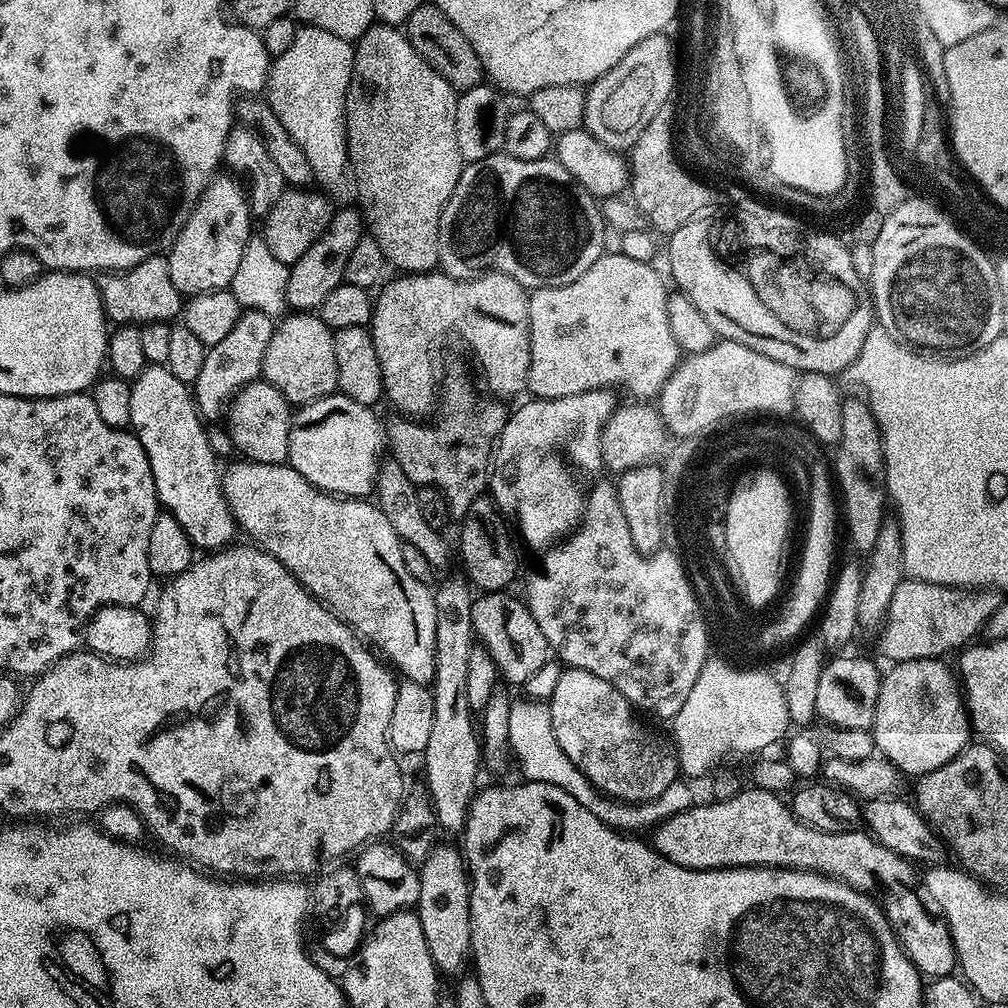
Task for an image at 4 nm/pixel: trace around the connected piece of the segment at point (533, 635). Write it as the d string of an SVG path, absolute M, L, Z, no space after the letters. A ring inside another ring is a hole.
M507 591L477 595L472 602L472 631L496 664L497 673L510 683L523 686L526 678L549 663L550 649L546 634L542 634L538 622L534 622L534 614L530 614L527 603L508 595Z

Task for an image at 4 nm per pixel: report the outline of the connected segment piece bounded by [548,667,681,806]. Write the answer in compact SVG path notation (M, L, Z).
M565 667L560 673L558 686L554 690L554 694L548 704L548 709L552 715L554 738L558 738L558 746L562 746L562 750L566 754L566 758L570 758L570 762L574 762L574 766L591 782L592 787L596 789L597 793L604 795L605 792L606 795L613 796L613 798L616 799L613 801L623 802L628 806L639 806L645 802L653 802L681 775L680 761L676 758L675 747L673 747L669 741L667 744L662 737L655 736L650 729L643 728L643 726L640 725L639 720L641 717L634 711L631 702L629 702L626 698L622 698L622 694L618 694L618 690L614 690L614 686L610 686L610 682L606 682L606 678L598 678L598 674L590 674L586 670Z

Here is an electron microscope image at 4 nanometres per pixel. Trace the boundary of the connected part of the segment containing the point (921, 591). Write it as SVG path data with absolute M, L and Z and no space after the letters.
M915 578L901 580L898 590L894 590L886 624L886 632L892 635L888 640L889 661L944 658L947 652L971 645L975 636L987 629L1001 601L1001 593L996 590L951 588Z

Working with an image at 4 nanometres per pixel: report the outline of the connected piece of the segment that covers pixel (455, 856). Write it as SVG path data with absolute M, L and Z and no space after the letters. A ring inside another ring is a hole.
M443 842L437 843L432 852L426 858L426 862L419 867L420 897L414 905L415 911L422 924L423 933L426 935L427 945L430 946L431 958L436 964L437 971L443 975L461 973L466 958L471 955L472 923L470 922L470 873L464 858L464 853L459 847L451 848Z

